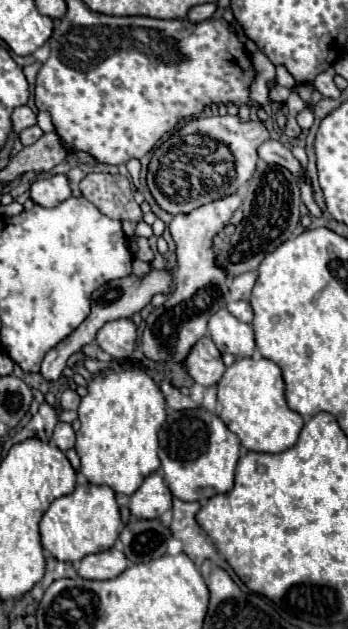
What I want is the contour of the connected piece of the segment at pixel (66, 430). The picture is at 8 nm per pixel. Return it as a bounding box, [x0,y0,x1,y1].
[54,421,74,451]

